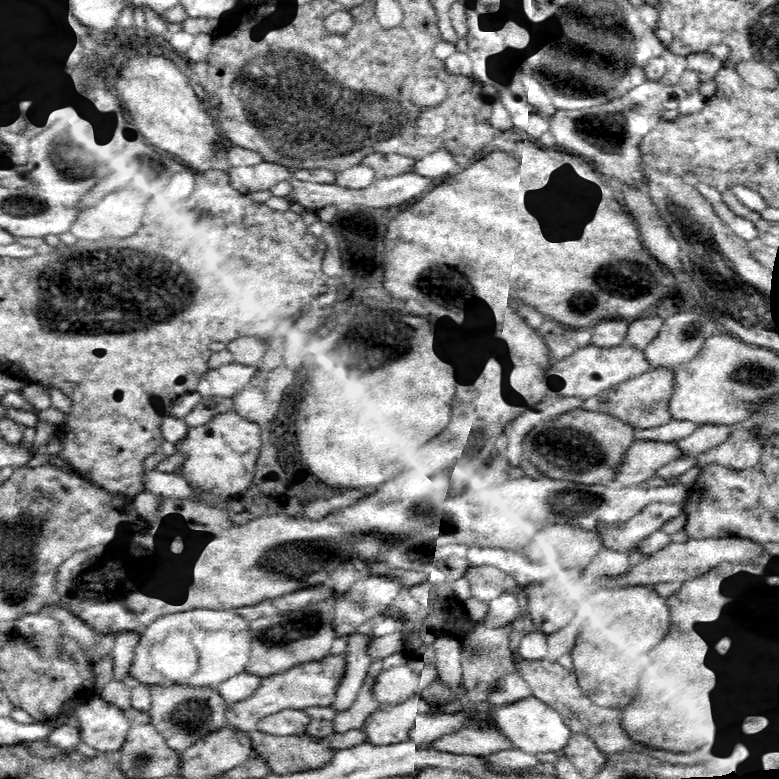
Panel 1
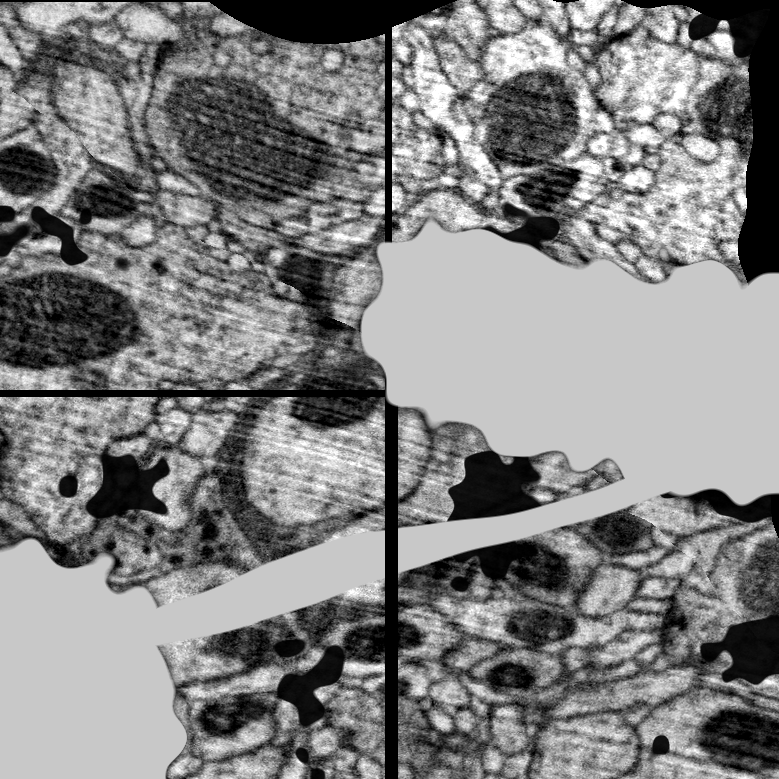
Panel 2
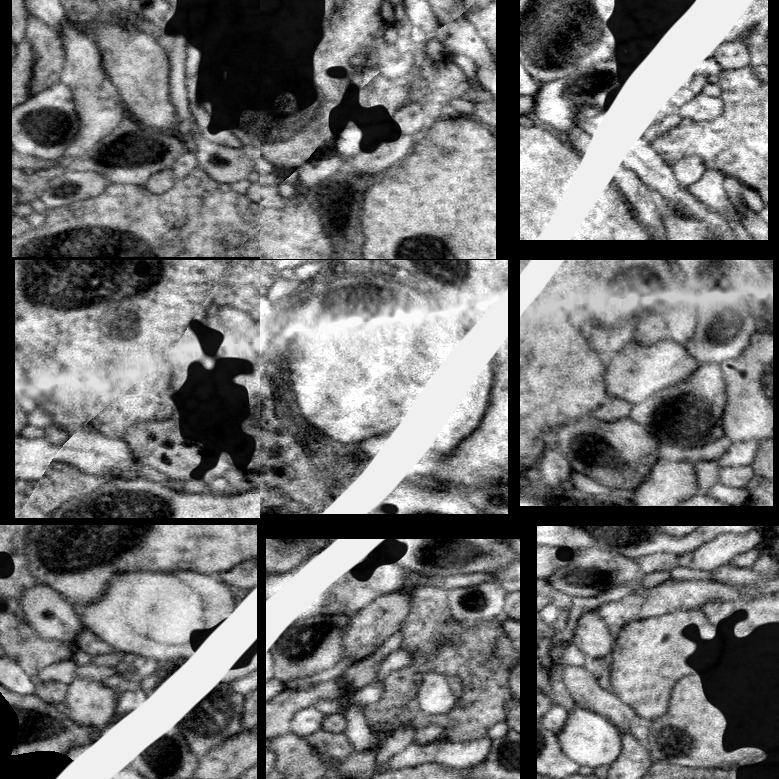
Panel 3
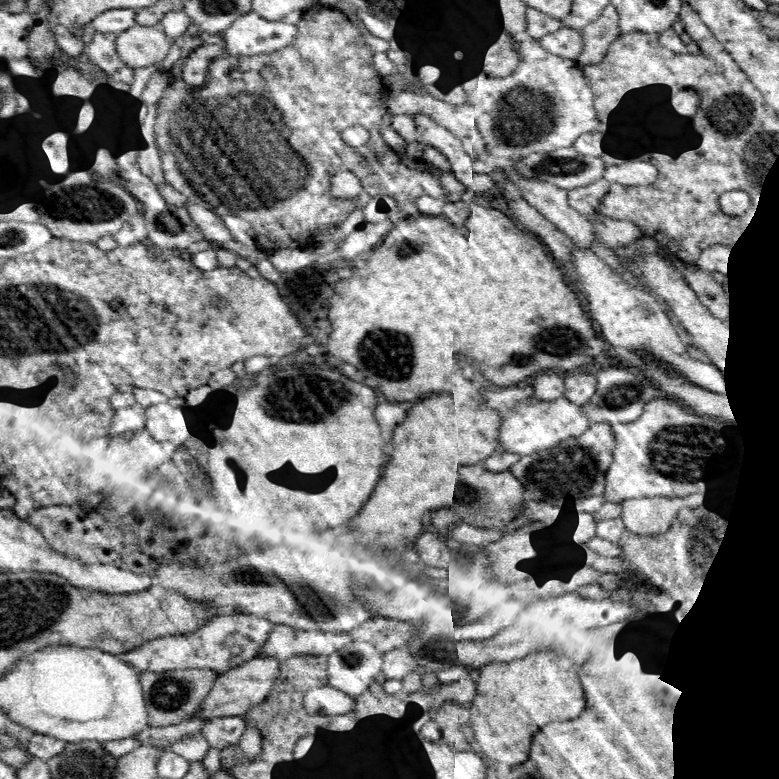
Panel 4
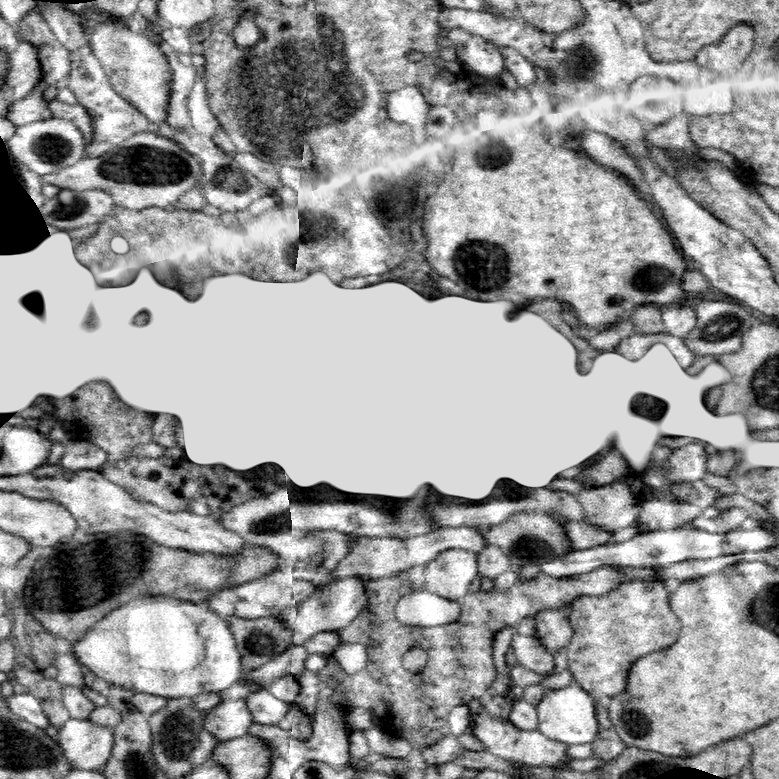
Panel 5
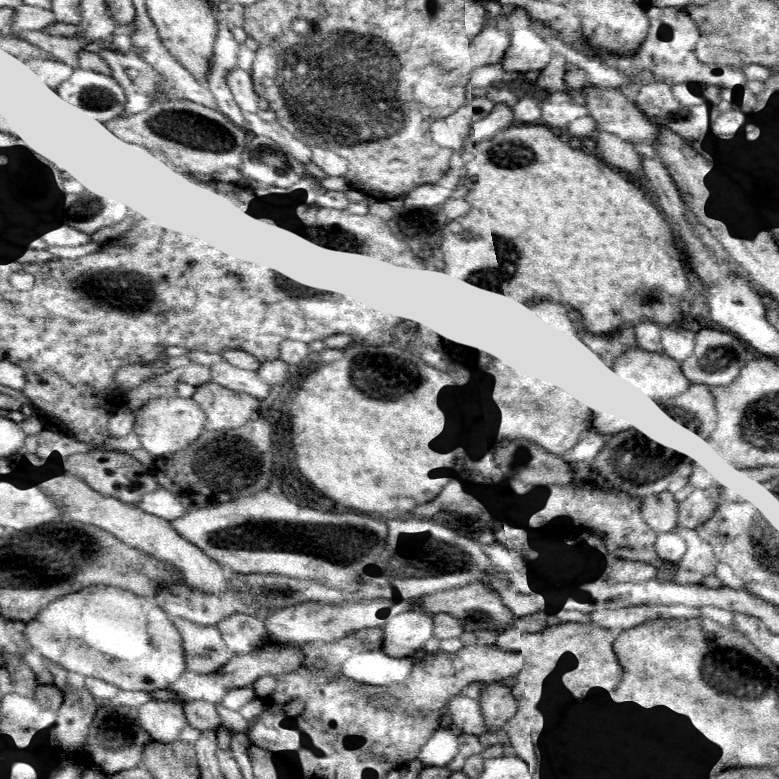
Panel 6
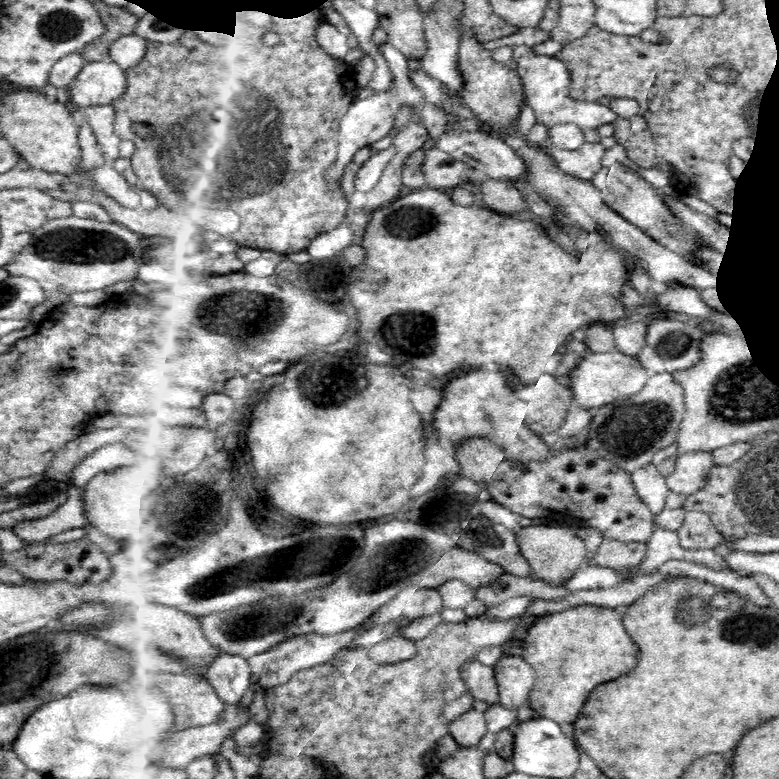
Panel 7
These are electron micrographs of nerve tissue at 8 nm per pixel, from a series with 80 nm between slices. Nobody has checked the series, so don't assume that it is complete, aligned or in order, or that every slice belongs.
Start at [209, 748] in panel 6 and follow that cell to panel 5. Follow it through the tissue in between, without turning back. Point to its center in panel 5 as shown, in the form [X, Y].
[330, 743]

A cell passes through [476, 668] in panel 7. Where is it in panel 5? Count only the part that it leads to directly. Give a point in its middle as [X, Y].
[530, 654]

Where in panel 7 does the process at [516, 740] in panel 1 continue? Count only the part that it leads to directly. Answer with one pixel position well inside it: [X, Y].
[541, 750]

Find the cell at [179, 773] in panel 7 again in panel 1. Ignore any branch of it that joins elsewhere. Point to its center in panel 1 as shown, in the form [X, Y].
[314, 684]

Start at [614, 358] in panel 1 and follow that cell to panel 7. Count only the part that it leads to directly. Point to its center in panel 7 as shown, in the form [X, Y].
[599, 379]

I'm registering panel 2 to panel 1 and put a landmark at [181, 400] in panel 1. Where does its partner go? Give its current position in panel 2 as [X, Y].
[126, 441]

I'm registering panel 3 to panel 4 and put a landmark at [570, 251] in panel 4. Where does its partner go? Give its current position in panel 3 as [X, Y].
[643, 185]

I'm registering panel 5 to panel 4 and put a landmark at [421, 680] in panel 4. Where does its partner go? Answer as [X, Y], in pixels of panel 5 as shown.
[515, 580]

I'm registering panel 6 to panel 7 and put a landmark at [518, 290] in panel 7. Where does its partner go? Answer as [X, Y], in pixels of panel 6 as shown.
[608, 240]

